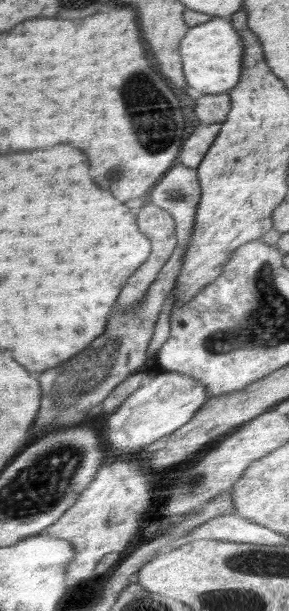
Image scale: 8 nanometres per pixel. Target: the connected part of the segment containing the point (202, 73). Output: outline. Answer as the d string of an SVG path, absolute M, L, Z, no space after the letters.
M217 17L205 24L191 27L178 48L182 58L185 82L195 95L227 93L238 86L242 71L242 38L229 18Z

